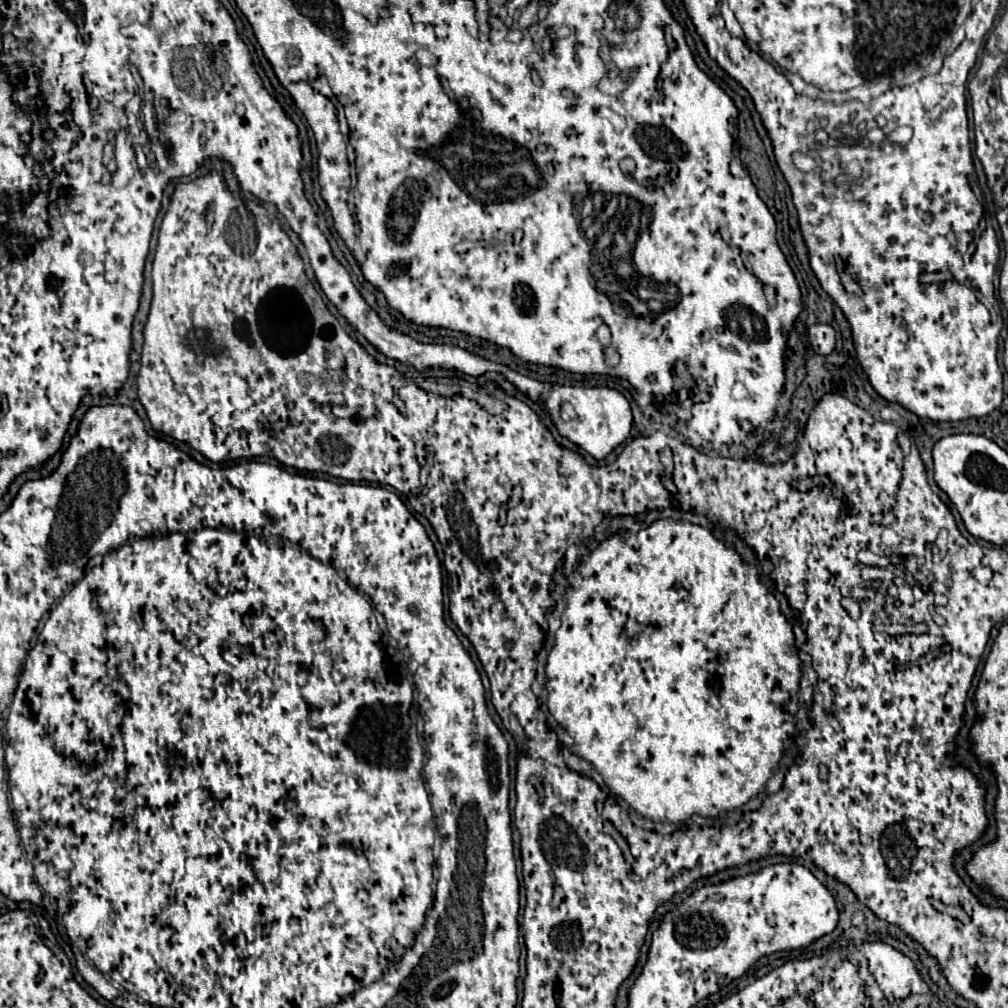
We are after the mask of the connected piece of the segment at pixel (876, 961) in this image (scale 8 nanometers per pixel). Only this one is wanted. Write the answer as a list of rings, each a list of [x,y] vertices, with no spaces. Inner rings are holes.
[[[867,942],[863,952],[869,958],[869,970],[875,974],[887,998],[907,998],[917,986],[927,986],[913,960],[885,942]]]

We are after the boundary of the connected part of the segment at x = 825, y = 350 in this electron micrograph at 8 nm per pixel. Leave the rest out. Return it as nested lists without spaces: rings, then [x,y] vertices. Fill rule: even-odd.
[[[815,324],[809,328],[809,342],[817,354],[831,354],[836,346],[836,333],[829,324]],[[817,328],[817,330],[815,330]]]

